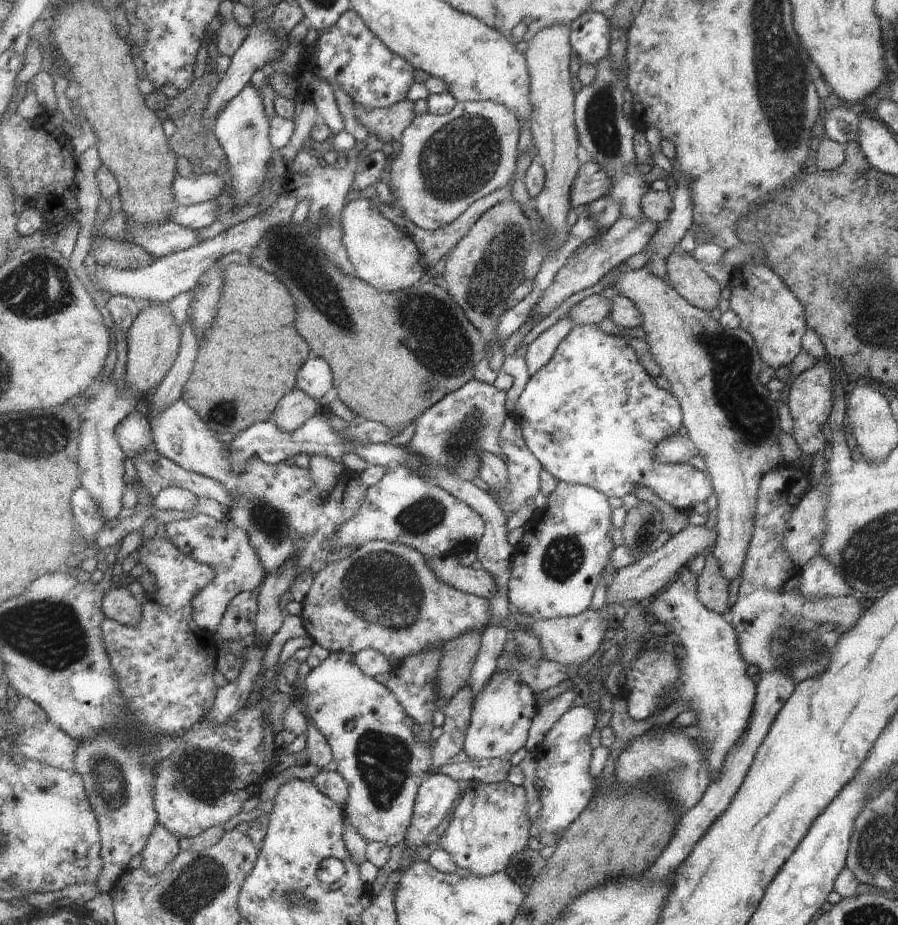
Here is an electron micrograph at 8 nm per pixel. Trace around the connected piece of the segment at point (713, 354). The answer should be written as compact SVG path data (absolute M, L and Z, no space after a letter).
M642 266L640 269L633 271L620 272L614 286L618 292L630 298L637 308L643 313L643 322L641 328L645 330L645 340L651 347L655 360L664 368L663 372L672 384L671 392L680 400L682 409L684 412L684 427L688 431L688 436L693 439L693 442L698 446L699 456L705 460L707 466L707 472L711 476L712 492L715 494L717 502L717 513L715 518L715 546L713 548L713 555L721 564L721 571L723 578L726 578L728 582L731 582L733 578L741 575L743 564L745 564L746 550L749 548L750 538L752 536L752 530L754 526L754 510L757 502L757 490L759 481L762 478L762 474L766 473L771 467L783 463L783 458L777 443L777 434L781 431L778 425L778 416L776 409L775 396L771 394L764 386L759 384L757 380L757 368L761 366L759 362L759 356L757 356L757 343L751 335L739 327L734 329L722 329L717 322L716 314L711 314L707 311L702 311L699 307L696 307L694 303L690 303L686 298L683 298L682 294L679 294L678 290L675 290L668 280L651 274L651 271L647 266Z

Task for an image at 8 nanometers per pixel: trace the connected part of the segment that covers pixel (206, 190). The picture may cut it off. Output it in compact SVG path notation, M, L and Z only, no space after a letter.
M213 173L187 178L179 176L173 184L176 199L186 207L215 200L228 186L226 178Z

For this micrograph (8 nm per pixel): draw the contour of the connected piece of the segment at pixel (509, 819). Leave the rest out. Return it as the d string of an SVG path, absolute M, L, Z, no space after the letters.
M471 781L439 846L451 855L457 866L467 868L472 874L482 877L494 875L505 872L514 856L527 848L531 826L537 824L529 819L527 796L522 785L513 785L508 781Z

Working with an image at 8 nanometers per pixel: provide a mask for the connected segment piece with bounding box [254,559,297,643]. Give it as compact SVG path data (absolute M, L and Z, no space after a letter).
M288 561L277 573L266 577L259 588L258 615L256 620L255 640L266 643L281 630L285 616L279 610L279 600L296 581L296 561Z

